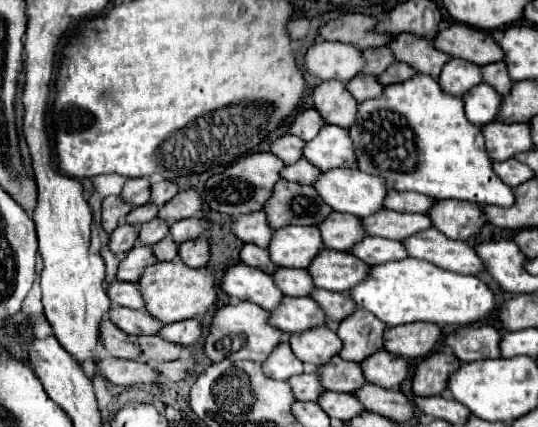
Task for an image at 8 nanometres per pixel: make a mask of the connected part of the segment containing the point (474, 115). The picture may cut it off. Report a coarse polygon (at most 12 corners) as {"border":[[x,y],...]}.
{"border":[[487,83],[463,95],[469,121],[497,119],[503,95]]}

